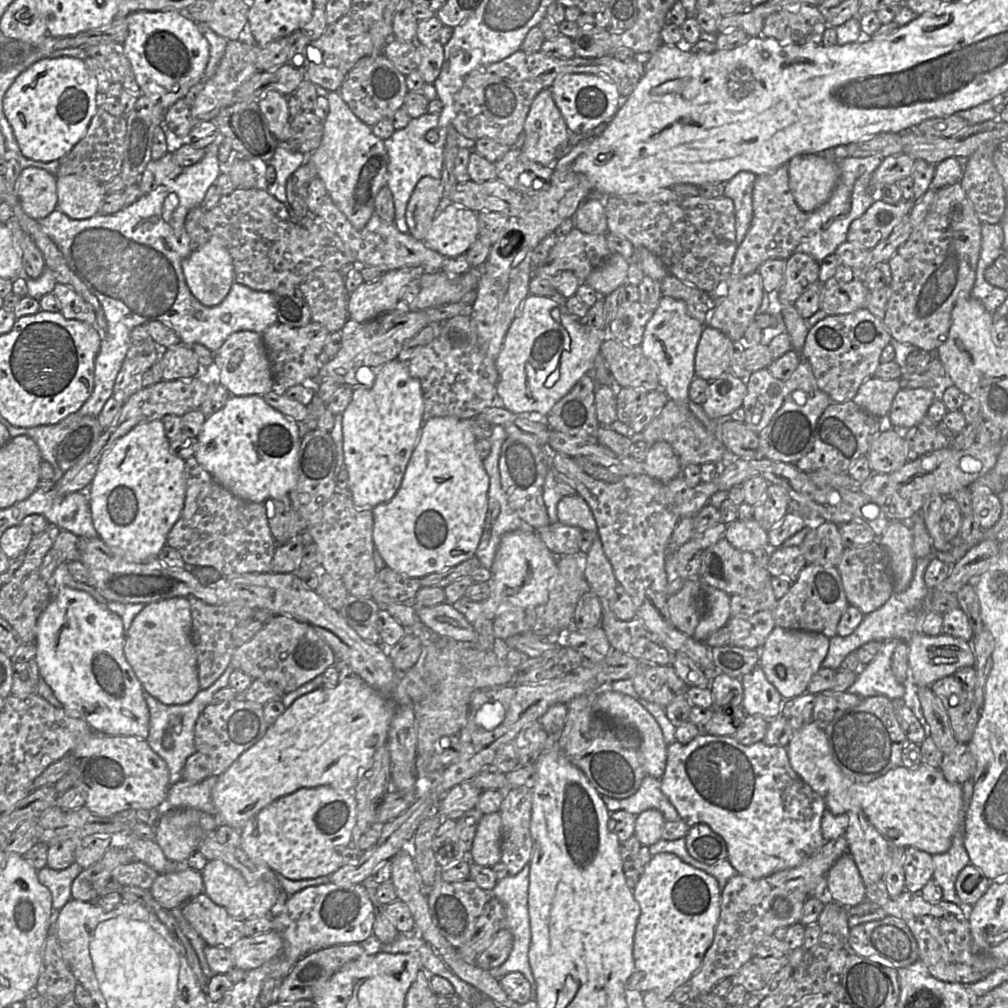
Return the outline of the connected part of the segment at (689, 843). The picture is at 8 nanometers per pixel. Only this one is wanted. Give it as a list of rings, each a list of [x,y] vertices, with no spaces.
[[[705,823],[690,827],[684,839],[689,855],[699,862],[711,865],[727,859],[724,839]]]

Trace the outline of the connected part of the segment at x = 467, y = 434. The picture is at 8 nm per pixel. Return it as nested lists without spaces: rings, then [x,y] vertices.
[[[487,407],[473,418],[432,417],[424,424],[398,491],[391,500],[372,509],[373,542],[389,568],[408,577],[422,578],[475,556],[488,509],[489,476],[475,447],[474,423],[483,419],[491,425],[503,425],[516,417],[518,414],[504,407]]]

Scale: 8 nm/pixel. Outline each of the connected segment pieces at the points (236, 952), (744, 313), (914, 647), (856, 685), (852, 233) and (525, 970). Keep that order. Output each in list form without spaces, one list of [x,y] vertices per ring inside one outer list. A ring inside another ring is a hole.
[[[274,930],[243,937],[228,950],[236,968],[249,971],[280,954],[283,947],[281,936]]]
[[[758,271],[742,277],[728,274],[708,293],[714,307],[707,315],[706,325],[720,330],[732,342],[743,341],[746,329],[759,310],[763,293]],[[722,282],[726,282],[727,293],[717,297],[714,290]]]
[[[915,632],[908,643],[908,662],[912,682],[916,686],[930,687],[935,681],[947,676],[954,676],[955,672],[964,666],[974,666],[975,655],[971,643],[947,634],[927,636]]]
[[[896,640],[885,641],[876,657],[861,667],[856,680],[846,692],[862,698],[885,696],[892,701],[902,701],[907,688],[897,681],[891,667],[896,643]]]
[[[876,198],[866,212],[851,223],[847,241],[865,249],[874,248],[890,236],[910,213],[915,202],[902,199],[896,204],[889,204]]]
[[[529,864],[514,876],[506,876],[499,880],[495,887],[489,892],[490,897],[497,898],[504,906],[505,910],[505,928],[513,935],[513,946],[508,958],[498,968],[491,971],[491,975],[500,980],[503,976],[510,972],[520,972],[530,984],[530,1000],[535,1001],[536,985],[529,966],[528,950],[530,946],[530,923],[528,915],[528,886],[529,886]]]

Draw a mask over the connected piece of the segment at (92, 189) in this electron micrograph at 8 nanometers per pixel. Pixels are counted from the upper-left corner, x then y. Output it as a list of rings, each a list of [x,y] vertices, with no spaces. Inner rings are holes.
[[[81,175],[57,177],[58,207],[71,219],[92,218],[105,199],[105,184]]]

